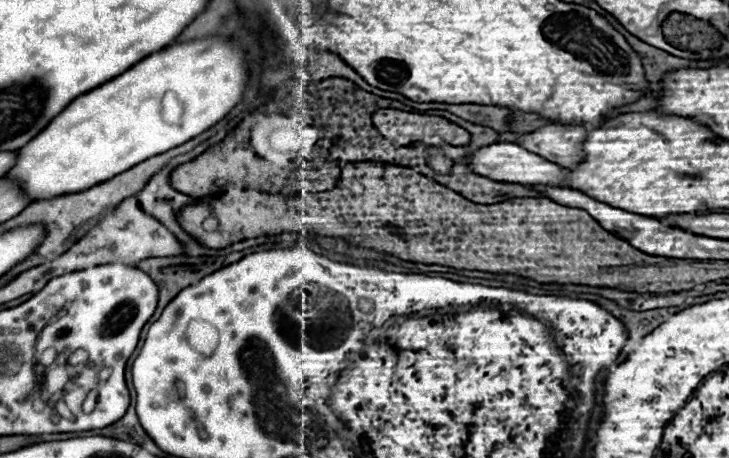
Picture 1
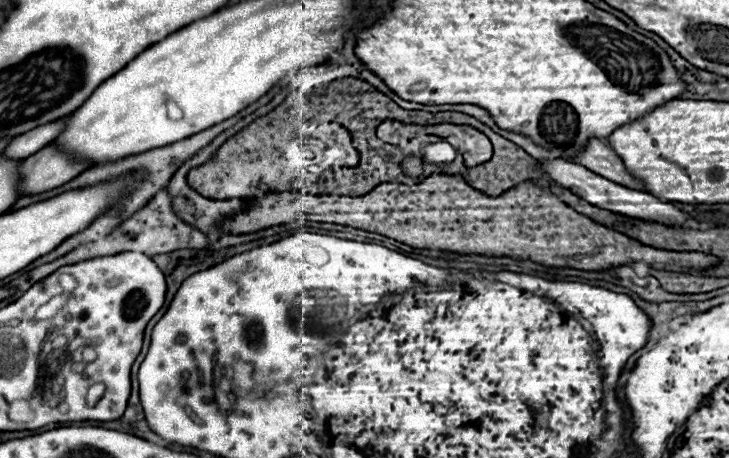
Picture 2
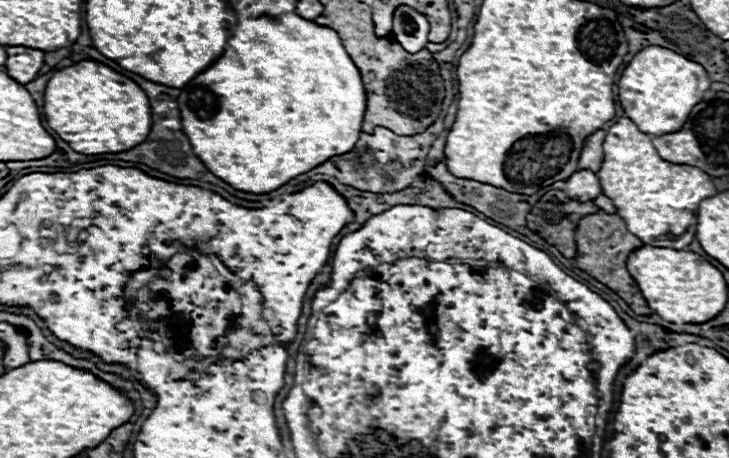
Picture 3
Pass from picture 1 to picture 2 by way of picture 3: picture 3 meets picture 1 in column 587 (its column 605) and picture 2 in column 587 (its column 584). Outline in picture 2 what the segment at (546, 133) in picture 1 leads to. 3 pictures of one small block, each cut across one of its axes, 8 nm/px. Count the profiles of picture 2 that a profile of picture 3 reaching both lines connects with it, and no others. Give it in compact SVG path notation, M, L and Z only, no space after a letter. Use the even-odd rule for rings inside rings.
M590 138L588 146L580 154L576 154L574 162L588 168L590 172L594 172L594 174L598 174L602 178L618 182L618 184L622 184L626 188L640 190L640 184L624 170L620 158L616 158L616 154L610 150L610 146L606 146L598 138Z

